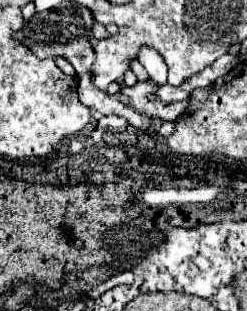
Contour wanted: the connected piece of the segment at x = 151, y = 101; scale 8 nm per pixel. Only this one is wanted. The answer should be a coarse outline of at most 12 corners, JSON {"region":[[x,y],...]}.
{"region":[[137,82],[125,86],[131,108],[155,120],[175,120],[189,100],[163,104],[157,86]]}

